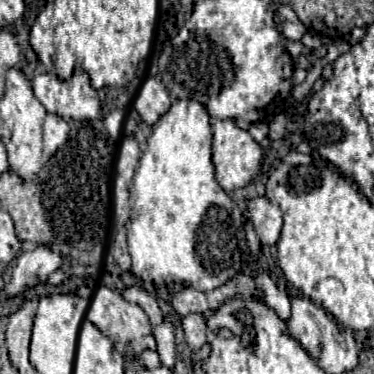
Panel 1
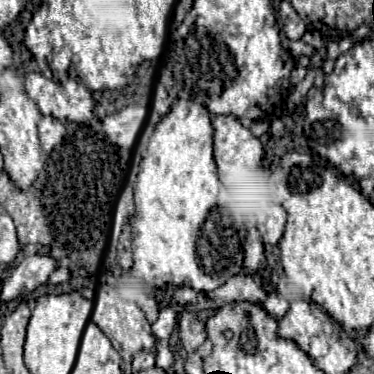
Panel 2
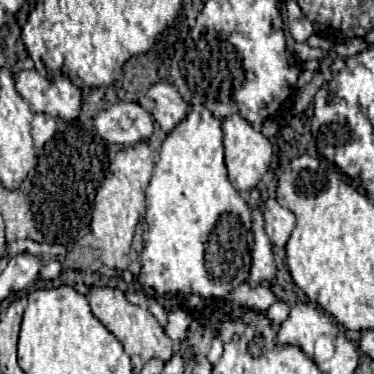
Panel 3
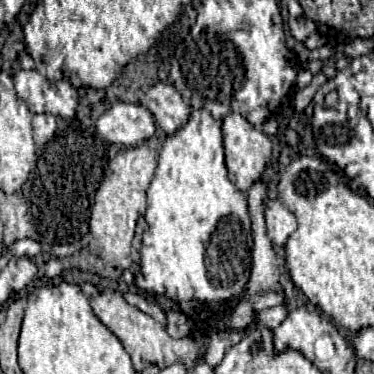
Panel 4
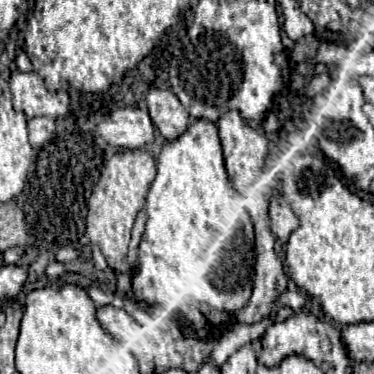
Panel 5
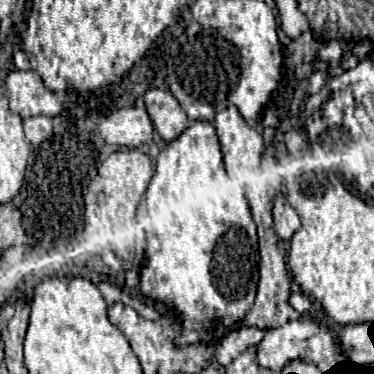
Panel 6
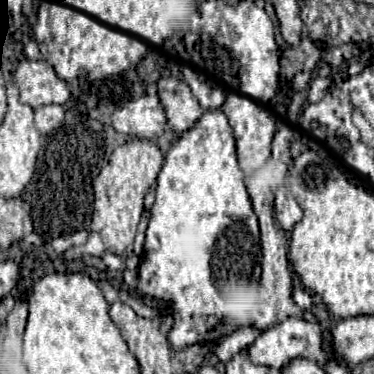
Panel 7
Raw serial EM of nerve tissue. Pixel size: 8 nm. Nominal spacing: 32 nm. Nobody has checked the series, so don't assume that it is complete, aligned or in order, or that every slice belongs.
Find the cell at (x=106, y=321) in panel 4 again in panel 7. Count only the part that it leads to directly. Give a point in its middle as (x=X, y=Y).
(x=148, y=340)

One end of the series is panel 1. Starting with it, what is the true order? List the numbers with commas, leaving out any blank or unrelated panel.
1, 2, 3, 4, 5, 6, 7

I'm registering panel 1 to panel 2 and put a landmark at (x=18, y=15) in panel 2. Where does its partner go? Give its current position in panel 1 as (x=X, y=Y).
(x=24, y=16)

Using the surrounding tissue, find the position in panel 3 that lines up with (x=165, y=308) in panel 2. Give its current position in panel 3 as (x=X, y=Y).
(x=175, y=312)

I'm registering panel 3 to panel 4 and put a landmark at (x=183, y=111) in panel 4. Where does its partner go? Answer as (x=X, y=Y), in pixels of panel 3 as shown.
(x=183, y=111)

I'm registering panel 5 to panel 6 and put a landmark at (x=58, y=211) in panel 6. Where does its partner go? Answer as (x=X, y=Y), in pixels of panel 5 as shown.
(x=60, y=212)

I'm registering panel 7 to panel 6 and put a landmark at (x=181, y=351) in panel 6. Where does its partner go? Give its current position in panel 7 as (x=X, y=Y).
(x=179, y=348)

